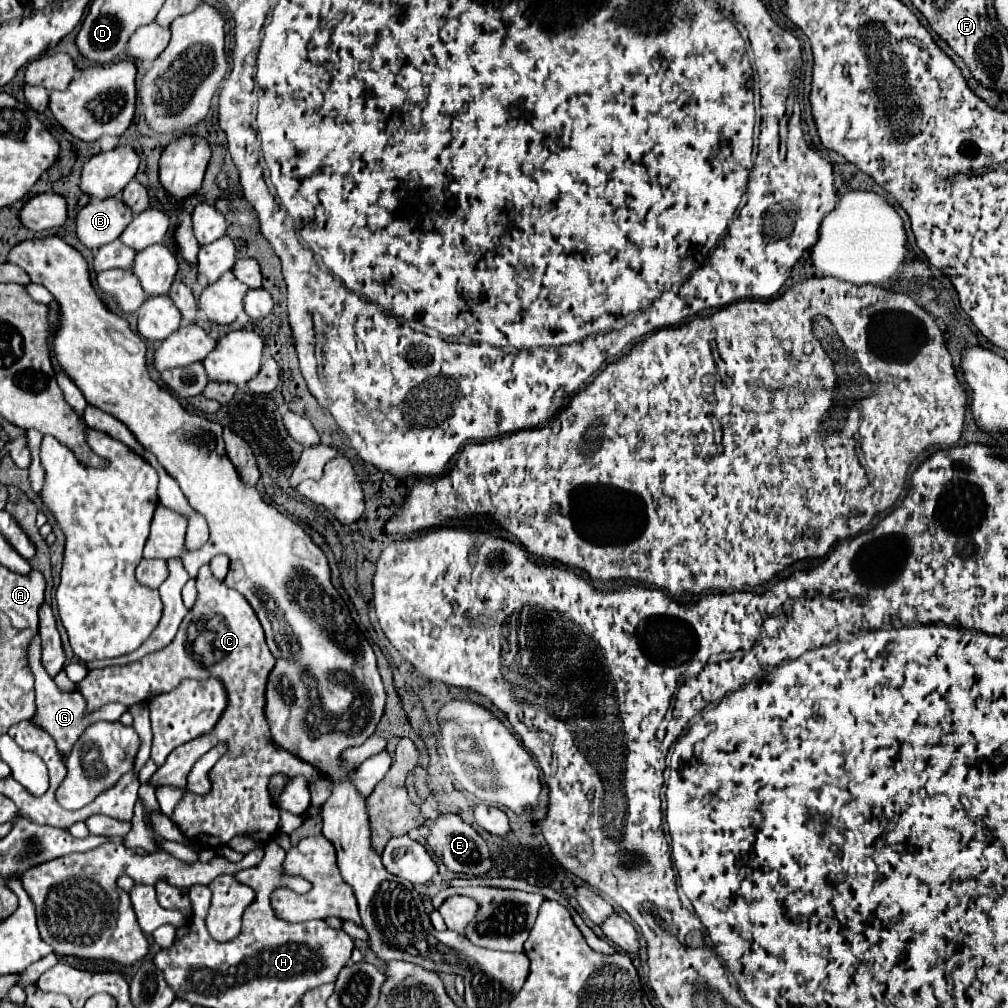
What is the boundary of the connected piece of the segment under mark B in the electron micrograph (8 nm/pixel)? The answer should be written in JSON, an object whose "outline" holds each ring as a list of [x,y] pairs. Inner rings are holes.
{"outline":[[[120,198],[90,200],[76,214],[76,238],[94,252],[116,240],[130,222],[132,212]]]}

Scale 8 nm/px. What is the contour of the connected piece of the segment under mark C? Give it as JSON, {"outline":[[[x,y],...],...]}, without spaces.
{"outline":[[[205,564],[200,568],[198,576],[196,576],[196,588],[198,588],[198,602],[194,604],[194,608],[186,614],[186,618],[182,620],[182,626],[178,628],[176,638],[162,650],[148,654],[146,658],[126,664],[126,666],[111,666],[103,669],[93,669],[88,672],[88,676],[78,684],[78,690],[84,694],[87,702],[87,711],[98,709],[98,706],[104,706],[110,702],[120,702],[124,706],[134,706],[146,700],[148,694],[163,694],[172,691],[182,680],[187,678],[194,680],[206,680],[206,678],[218,678],[220,682],[224,682],[224,690],[226,690],[226,698],[228,698],[228,706],[222,712],[222,718],[218,720],[218,726],[214,726],[214,730],[210,730],[210,734],[198,736],[178,748],[174,748],[166,762],[156,770],[156,774],[150,778],[150,786],[172,786],[176,790],[186,790],[186,778],[194,766],[194,762],[206,754],[216,742],[224,740],[228,742],[228,752],[214,764],[214,768],[208,772],[210,778],[210,792],[204,796],[186,792],[184,798],[178,802],[178,808],[174,808],[174,814],[170,816],[170,820],[182,830],[182,834],[190,840],[196,842],[198,846],[204,848],[222,848],[230,842],[230,838],[238,836],[238,834],[246,834],[248,838],[254,838],[259,843],[268,842],[274,834],[278,832],[278,823],[280,815],[277,807],[268,792],[268,782],[274,774],[286,774],[286,776],[296,776],[296,774],[304,774],[308,780],[314,778],[316,774],[320,774],[318,770],[314,770],[312,766],[308,766],[308,762],[302,762],[298,756],[282,750],[278,744],[272,742],[270,738],[270,730],[268,730],[268,722],[264,718],[264,688],[266,688],[266,678],[268,672],[274,668],[274,656],[266,646],[264,640],[264,630],[252,610],[252,606],[246,602],[246,598],[242,594],[238,594],[232,588],[226,588],[224,582],[218,582],[212,572],[210,572],[209,564]]]}

